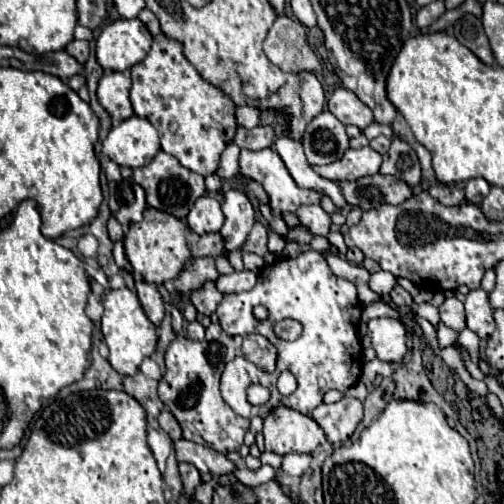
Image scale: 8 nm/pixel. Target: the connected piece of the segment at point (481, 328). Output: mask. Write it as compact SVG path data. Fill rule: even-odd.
M480 288L470 290L466 300L466 326L476 332L482 340L486 340L494 332L494 316L492 306L488 302L488 294Z

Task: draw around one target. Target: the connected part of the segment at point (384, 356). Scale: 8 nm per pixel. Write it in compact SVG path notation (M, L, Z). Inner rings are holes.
M376 318L368 322L368 336L376 356L384 362L400 362L406 354L406 330L398 320Z

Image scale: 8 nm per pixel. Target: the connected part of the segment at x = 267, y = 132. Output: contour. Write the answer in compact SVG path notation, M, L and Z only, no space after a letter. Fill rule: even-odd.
M256 126L252 130L238 128L234 142L244 150L262 150L274 142L274 130L270 126Z

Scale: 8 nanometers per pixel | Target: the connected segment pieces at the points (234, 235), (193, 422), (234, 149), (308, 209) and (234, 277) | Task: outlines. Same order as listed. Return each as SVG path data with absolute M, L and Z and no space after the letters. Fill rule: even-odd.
M230 190L224 196L222 212L226 216L224 226L220 230L220 234L224 236L224 248L228 252L240 250L256 222L254 208L242 190Z
M212 324L206 330L204 342L192 342L186 336L178 336L164 356L166 372L158 386L160 400L174 414L188 440L202 442L216 452L238 450L242 446L244 434L250 428L250 420L236 416L236 412L232 412L232 408L228 408L228 404L224 404L224 398L220 396L220 376L224 372L224 364L240 356L240 348L242 338L228 336L220 328L220 324Z
M232 142L226 146L226 150L222 152L220 158L220 166L218 166L218 176L230 180L232 176L238 174L238 156L240 156L240 148Z
M302 206L298 210L298 216L300 220L312 230L312 234L320 234L320 236L328 236L330 232L330 226L332 226L332 220L330 220L330 214L322 210L322 206Z
M232 272L228 276L220 276L216 280L216 288L222 294L236 294L236 292L246 292L252 290L256 284L256 274L254 272Z

